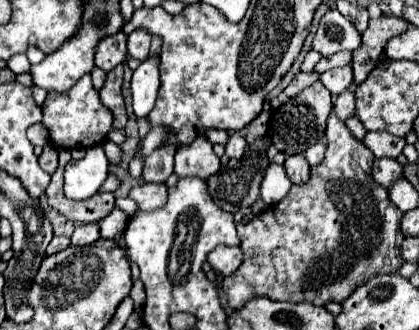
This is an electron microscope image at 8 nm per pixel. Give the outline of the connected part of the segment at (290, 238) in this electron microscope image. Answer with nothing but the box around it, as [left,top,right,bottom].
[223,112,403,310]

